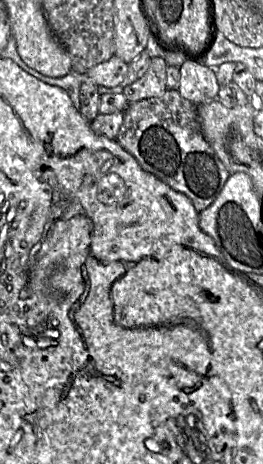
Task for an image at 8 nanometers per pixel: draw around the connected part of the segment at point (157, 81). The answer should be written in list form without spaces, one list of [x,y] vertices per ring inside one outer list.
[[[152,57],[147,72],[132,84],[122,87],[122,94],[129,104],[164,94],[167,90],[167,68],[163,57]]]

